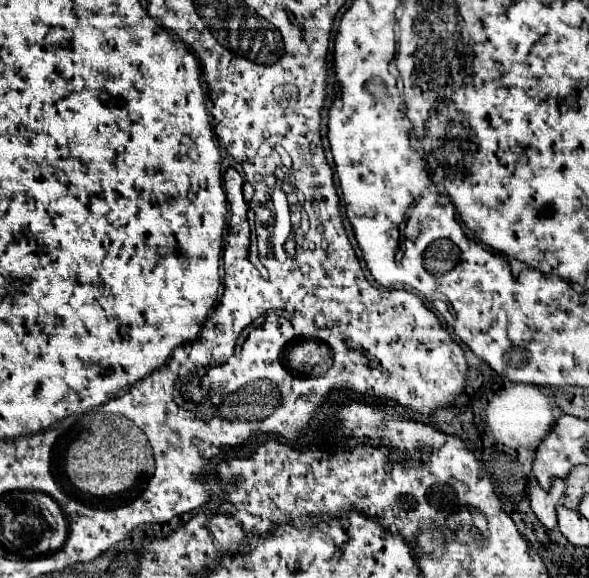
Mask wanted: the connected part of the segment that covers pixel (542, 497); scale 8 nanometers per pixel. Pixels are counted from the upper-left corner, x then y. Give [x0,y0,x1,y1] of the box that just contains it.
[528,478,564,530]

